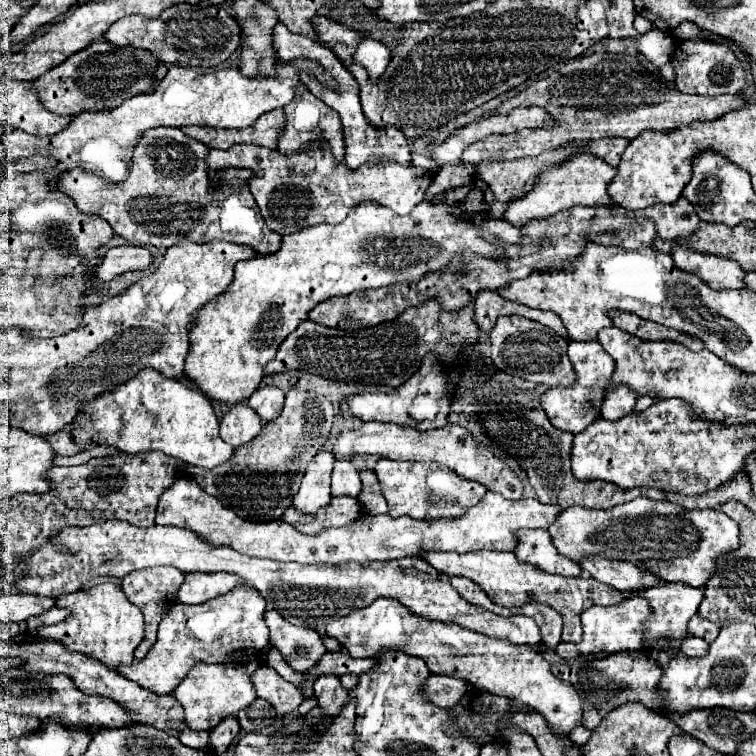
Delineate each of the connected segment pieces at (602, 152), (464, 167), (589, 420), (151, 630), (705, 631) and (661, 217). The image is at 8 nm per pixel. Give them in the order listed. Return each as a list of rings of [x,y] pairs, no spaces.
[[[603,138],[603,140],[595,140],[591,142],[587,148],[597,154],[599,158],[603,158],[605,162],[609,162],[611,166],[617,166],[625,148],[627,148],[629,140],[615,140],[615,138]]]
[[[447,164],[433,176],[433,184],[429,186],[425,198],[429,200],[447,188],[465,186],[469,180],[473,180],[473,176],[475,176],[475,166],[471,166],[471,164],[461,164],[461,166]]]
[[[593,340],[593,342],[571,342],[569,344],[569,360],[575,372],[575,382],[571,386],[553,386],[541,396],[541,408],[549,416],[551,424],[559,430],[567,432],[583,432],[589,424],[593,424],[601,412],[601,402],[605,396],[605,388],[611,382],[611,376],[615,372],[615,360],[603,350],[603,346]]]
[[[145,568],[135,570],[135,572],[127,574],[127,578],[123,578],[123,582],[121,582],[123,592],[131,598],[133,604],[141,606],[143,616],[145,616],[145,638],[135,650],[135,660],[141,660],[149,652],[149,648],[155,644],[157,624],[161,622],[165,612],[173,606],[173,600],[177,600],[177,592],[179,592],[179,586],[183,584],[183,578],[185,578],[185,572],[177,570],[177,568]]]
[[[699,614],[693,616],[691,622],[689,622],[689,634],[691,634],[691,636],[697,636],[697,638],[703,638],[703,640],[707,640],[707,642],[713,642],[713,640],[717,638],[719,630],[721,630],[719,626],[715,626],[713,622],[701,618]]]
[[[679,198],[673,204],[649,206],[645,208],[645,212],[651,220],[655,220],[659,236],[663,240],[677,240],[683,236],[691,236],[701,222],[695,208],[685,198]]]

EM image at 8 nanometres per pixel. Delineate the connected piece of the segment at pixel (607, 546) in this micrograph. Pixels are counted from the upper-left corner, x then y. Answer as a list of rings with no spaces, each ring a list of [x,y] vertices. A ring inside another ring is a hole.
[[[637,498],[625,504],[617,504],[607,510],[587,510],[581,506],[571,506],[549,528],[553,544],[561,556],[581,564],[589,556],[603,556],[609,560],[623,560],[639,566],[667,582],[683,582],[687,586],[701,588],[715,574],[715,560],[721,554],[739,550],[739,528],[737,524],[721,510],[685,510],[673,502],[657,502],[649,498]]]

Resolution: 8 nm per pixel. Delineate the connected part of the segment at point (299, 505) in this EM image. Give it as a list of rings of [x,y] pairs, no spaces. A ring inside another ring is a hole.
[[[317,454],[307,472],[303,474],[299,492],[293,496],[293,508],[303,514],[315,514],[319,508],[325,508],[331,502],[329,484],[331,484],[331,470],[335,458],[331,454]]]

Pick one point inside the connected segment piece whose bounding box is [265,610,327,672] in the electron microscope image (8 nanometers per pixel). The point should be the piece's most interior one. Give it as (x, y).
(302, 648)

